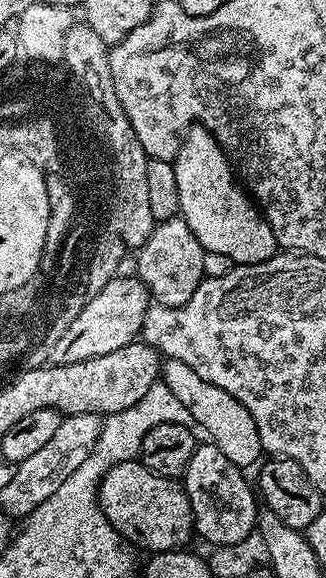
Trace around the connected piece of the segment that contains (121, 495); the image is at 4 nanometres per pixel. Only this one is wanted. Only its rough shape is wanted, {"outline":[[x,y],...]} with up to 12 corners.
{"outline":[[139,461],[106,472],[97,501],[134,547],[194,537],[184,485]]}

